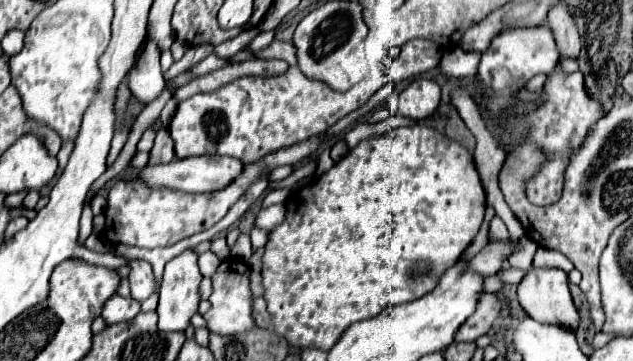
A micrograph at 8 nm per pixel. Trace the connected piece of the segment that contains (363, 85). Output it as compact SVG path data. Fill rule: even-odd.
M385 57L377 75L367 75L345 93L337 93L321 85L321 81L305 79L297 67L289 67L277 77L241 77L211 93L197 93L181 101L171 119L169 133L175 143L175 157L229 155L243 163L257 163L269 153L321 135L333 123L365 105L385 83L407 79L399 61Z

